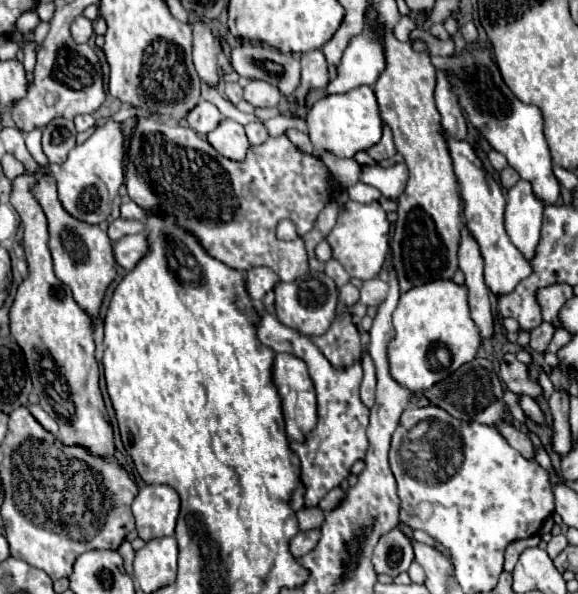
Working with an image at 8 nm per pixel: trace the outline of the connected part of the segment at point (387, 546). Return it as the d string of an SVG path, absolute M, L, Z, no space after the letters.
M389 530L375 546L373 552L373 566L377 574L389 574L391 578L407 572L413 560L413 546L411 540L399 530Z

